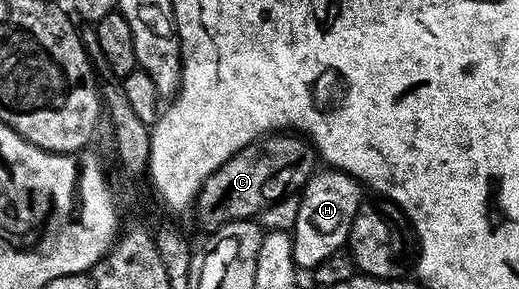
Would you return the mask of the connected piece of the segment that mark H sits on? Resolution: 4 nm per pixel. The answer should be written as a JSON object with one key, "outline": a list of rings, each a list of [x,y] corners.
{"outline":[[[324,168],[319,172],[313,173],[307,184],[303,186],[300,194],[300,207],[297,210],[296,225],[292,227],[290,233],[292,236],[292,255],[296,261],[297,267],[315,268],[324,263],[336,251],[343,251],[348,241],[348,233],[352,227],[352,221],[356,214],[361,213],[360,190],[362,186],[355,178],[349,174],[342,174],[339,170]]]}

